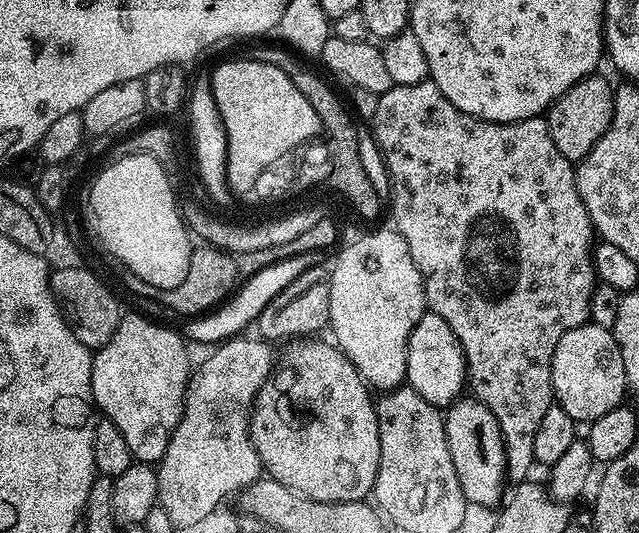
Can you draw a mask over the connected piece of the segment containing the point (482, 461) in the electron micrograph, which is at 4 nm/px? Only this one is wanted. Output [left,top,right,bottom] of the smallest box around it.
[444,397,507,508]

